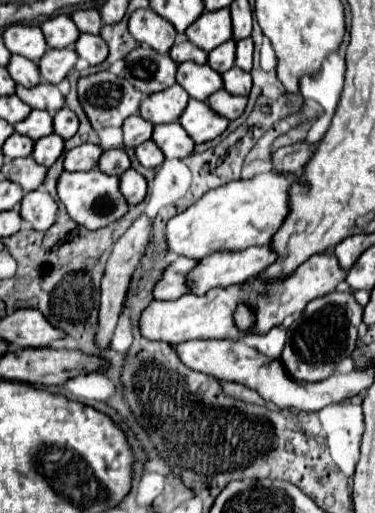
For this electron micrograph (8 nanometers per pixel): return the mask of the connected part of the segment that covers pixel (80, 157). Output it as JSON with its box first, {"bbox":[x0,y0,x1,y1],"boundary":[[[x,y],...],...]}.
{"bbox":[64,143,102,171],"boundary":[[[84,143],[72,151],[66,153],[64,157],[64,169],[66,171],[90,171],[92,167],[98,165],[98,159],[102,155],[102,147],[94,143]]]}

